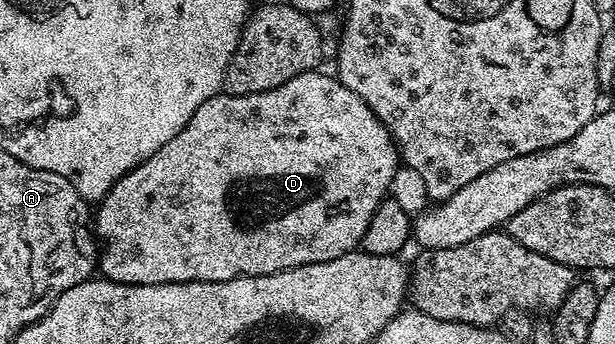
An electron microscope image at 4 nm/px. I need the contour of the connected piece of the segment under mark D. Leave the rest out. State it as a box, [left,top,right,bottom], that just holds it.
[93,70,401,284]

